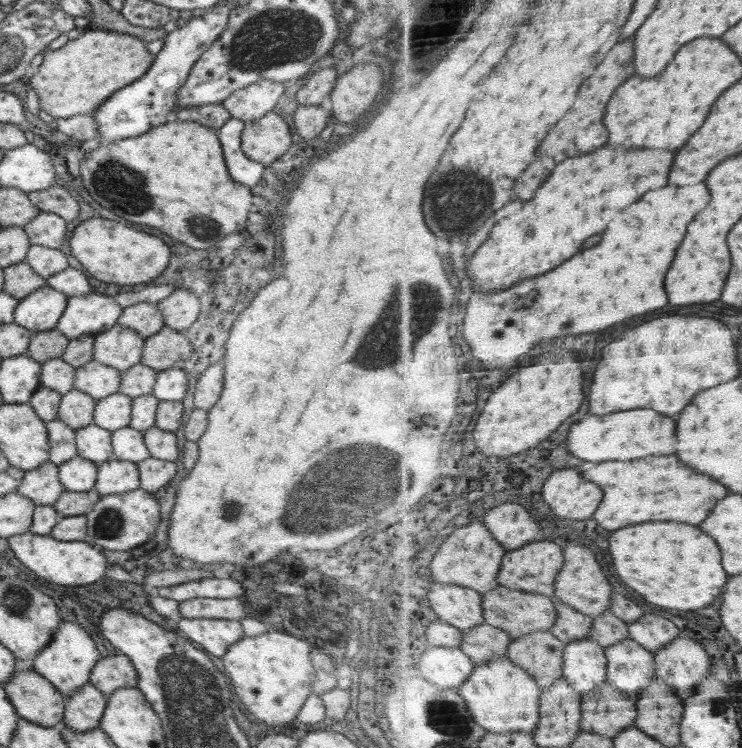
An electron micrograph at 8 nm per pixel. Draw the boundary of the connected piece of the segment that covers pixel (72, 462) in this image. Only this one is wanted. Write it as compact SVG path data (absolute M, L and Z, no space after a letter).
M76 455L58 468L58 479L66 491L86 492L95 488L97 463Z

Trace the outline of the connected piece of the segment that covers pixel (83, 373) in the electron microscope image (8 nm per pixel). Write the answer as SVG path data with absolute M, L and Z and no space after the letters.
M92 360L75 370L74 389L97 402L119 391L121 372Z

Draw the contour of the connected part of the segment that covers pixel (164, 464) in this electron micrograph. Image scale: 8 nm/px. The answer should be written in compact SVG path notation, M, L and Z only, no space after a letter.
M147 458L137 463L139 471L139 488L152 494L158 488L166 486L176 475L175 462L168 462L157 458Z

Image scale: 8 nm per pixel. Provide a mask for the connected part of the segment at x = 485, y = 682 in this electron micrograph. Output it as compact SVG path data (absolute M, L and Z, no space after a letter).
M508 656L478 664L476 672L459 691L465 696L478 724L492 732L534 732L541 723L541 696L544 690L535 676Z

